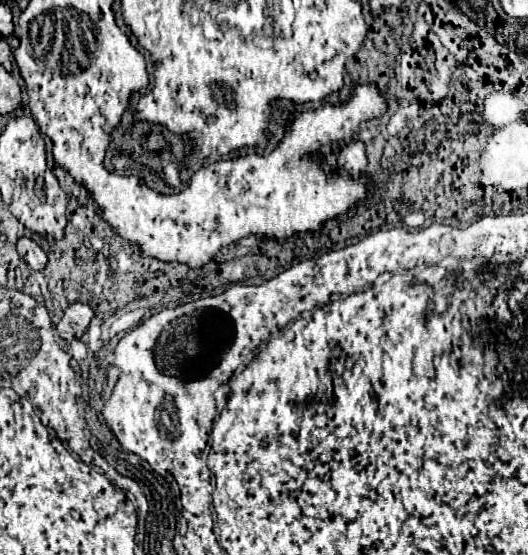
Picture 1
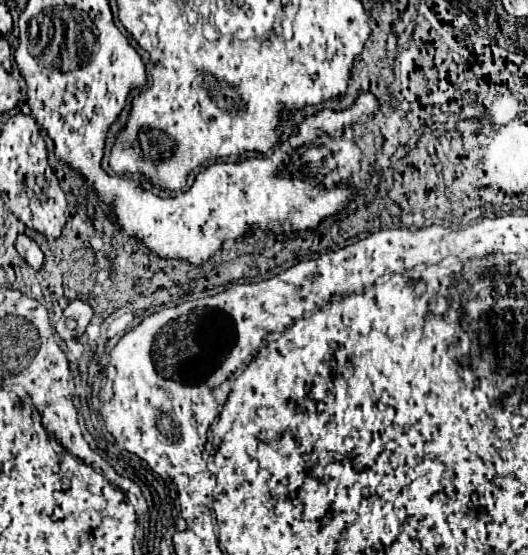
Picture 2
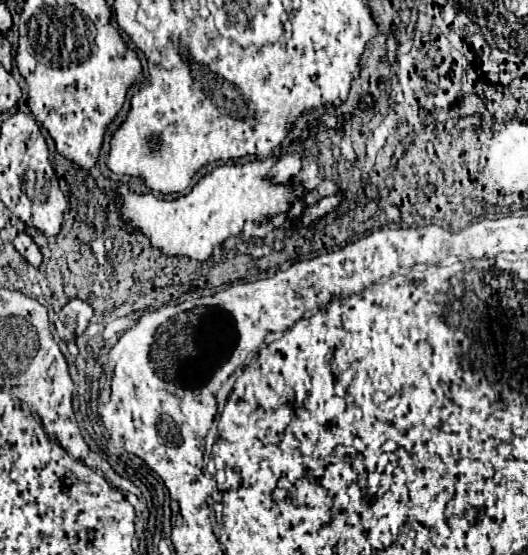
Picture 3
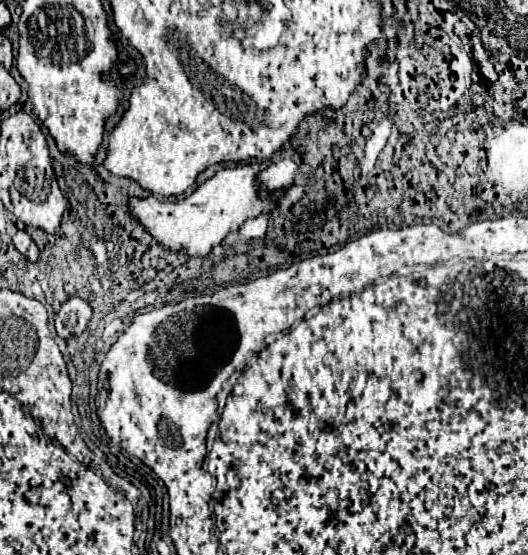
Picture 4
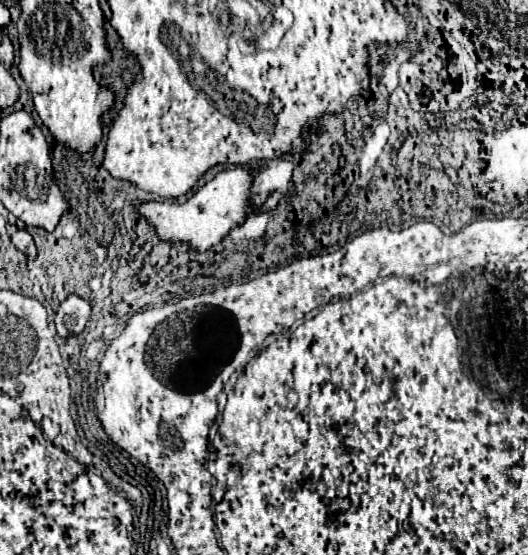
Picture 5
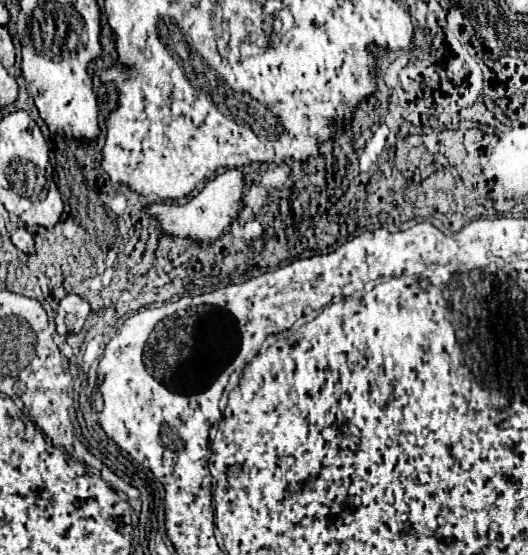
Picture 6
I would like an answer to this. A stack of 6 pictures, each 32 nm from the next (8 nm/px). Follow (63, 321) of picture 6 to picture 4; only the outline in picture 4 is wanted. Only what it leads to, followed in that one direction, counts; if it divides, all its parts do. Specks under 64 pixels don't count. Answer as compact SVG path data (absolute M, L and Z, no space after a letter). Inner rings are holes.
M72 296L66 304L62 304L60 312L56 314L56 332L60 338L68 340L72 336L80 336L92 316L92 308L86 300Z

